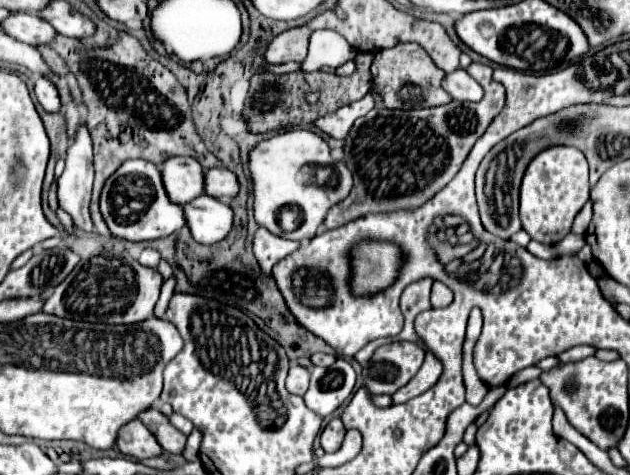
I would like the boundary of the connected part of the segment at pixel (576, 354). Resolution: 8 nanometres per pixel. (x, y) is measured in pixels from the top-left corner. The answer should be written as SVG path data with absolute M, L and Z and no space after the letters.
M576 346L576 348L570 348L566 352L562 352L562 356L558 358L560 362L578 362L578 360L584 360L588 356L592 356L596 352L596 348L590 348L590 346Z

